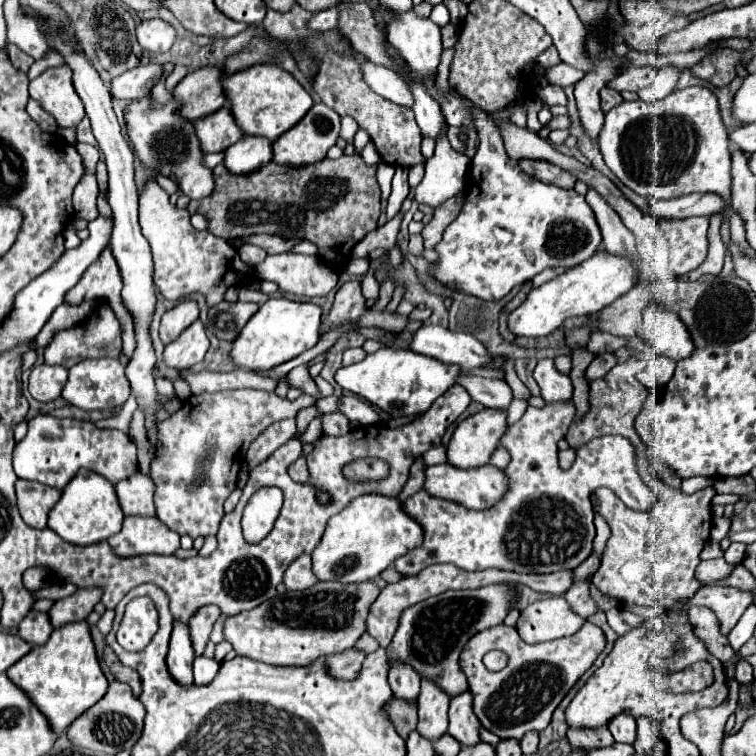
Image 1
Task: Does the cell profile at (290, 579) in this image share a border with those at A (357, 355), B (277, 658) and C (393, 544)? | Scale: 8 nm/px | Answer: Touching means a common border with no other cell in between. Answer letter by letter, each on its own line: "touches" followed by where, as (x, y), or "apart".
A: apart
B: touches (302, 589)
C: touches (312, 568)

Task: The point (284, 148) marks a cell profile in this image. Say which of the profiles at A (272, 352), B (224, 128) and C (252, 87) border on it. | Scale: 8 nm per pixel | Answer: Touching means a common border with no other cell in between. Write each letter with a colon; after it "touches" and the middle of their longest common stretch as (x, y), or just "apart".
A: apart
B: apart
C: touches (294, 124)

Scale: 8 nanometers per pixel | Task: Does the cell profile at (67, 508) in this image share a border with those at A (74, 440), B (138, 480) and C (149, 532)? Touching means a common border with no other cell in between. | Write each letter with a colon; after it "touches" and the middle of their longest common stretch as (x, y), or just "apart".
A: touches (90, 471)
B: touches (118, 500)
C: touches (120, 528)

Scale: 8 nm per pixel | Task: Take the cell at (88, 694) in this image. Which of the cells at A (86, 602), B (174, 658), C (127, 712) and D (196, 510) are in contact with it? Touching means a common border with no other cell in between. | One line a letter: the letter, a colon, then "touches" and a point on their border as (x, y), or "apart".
A: touches (69, 623)
B: apart
C: touches (89, 707)
D: apart

